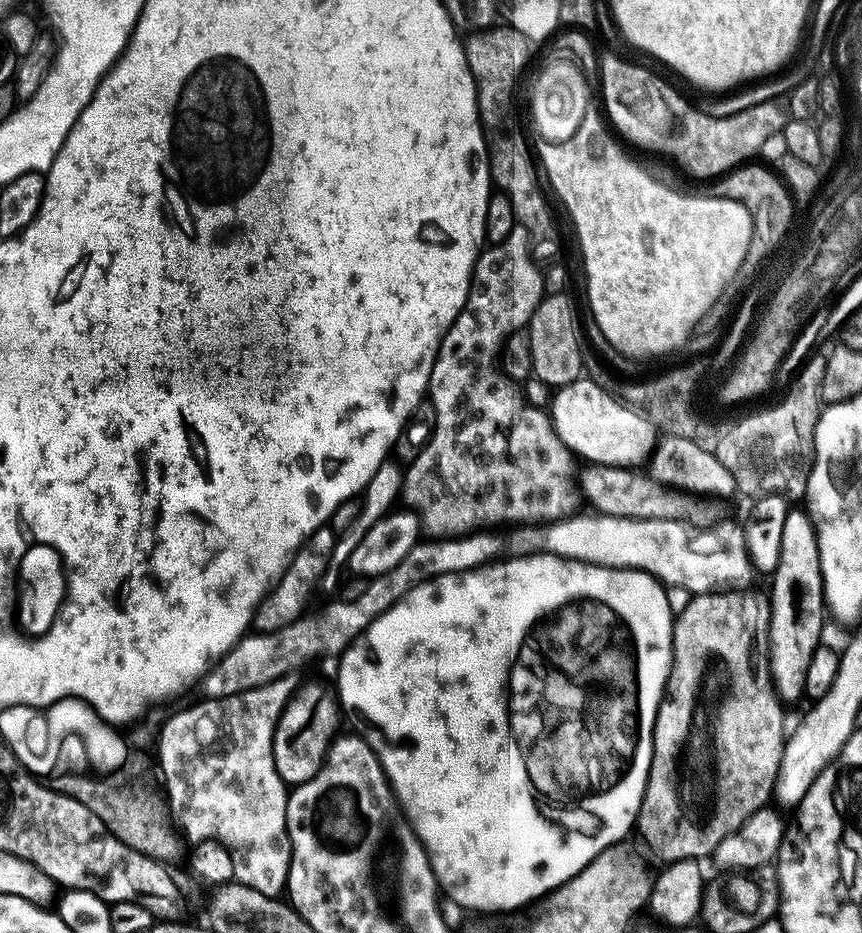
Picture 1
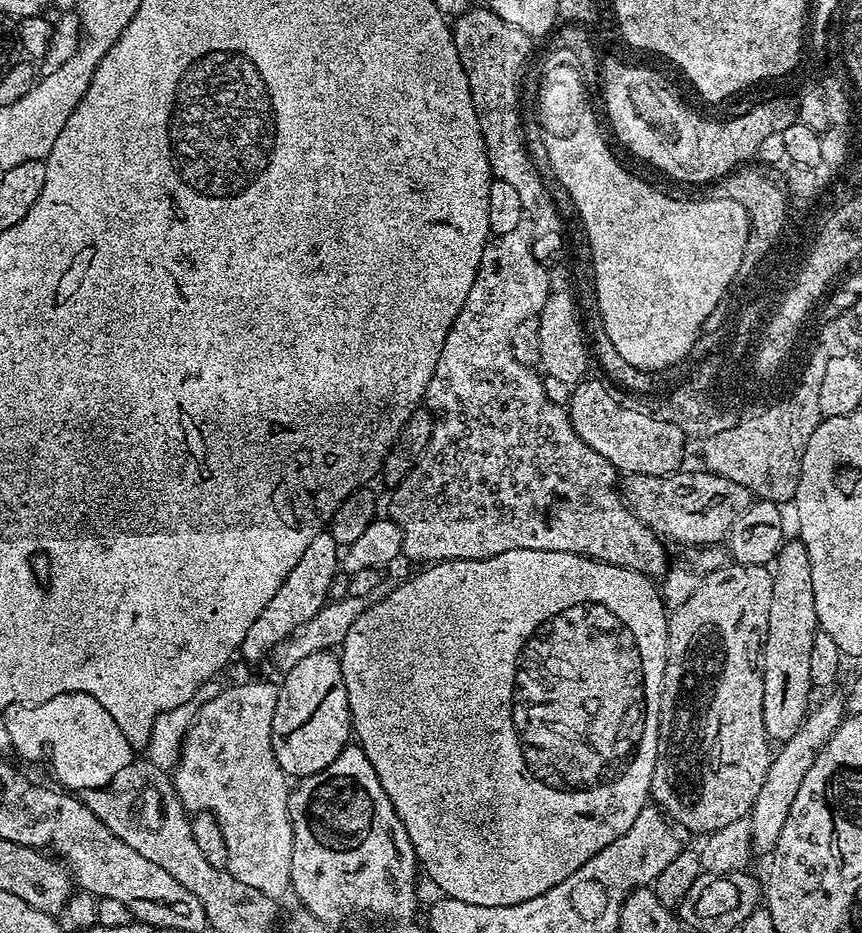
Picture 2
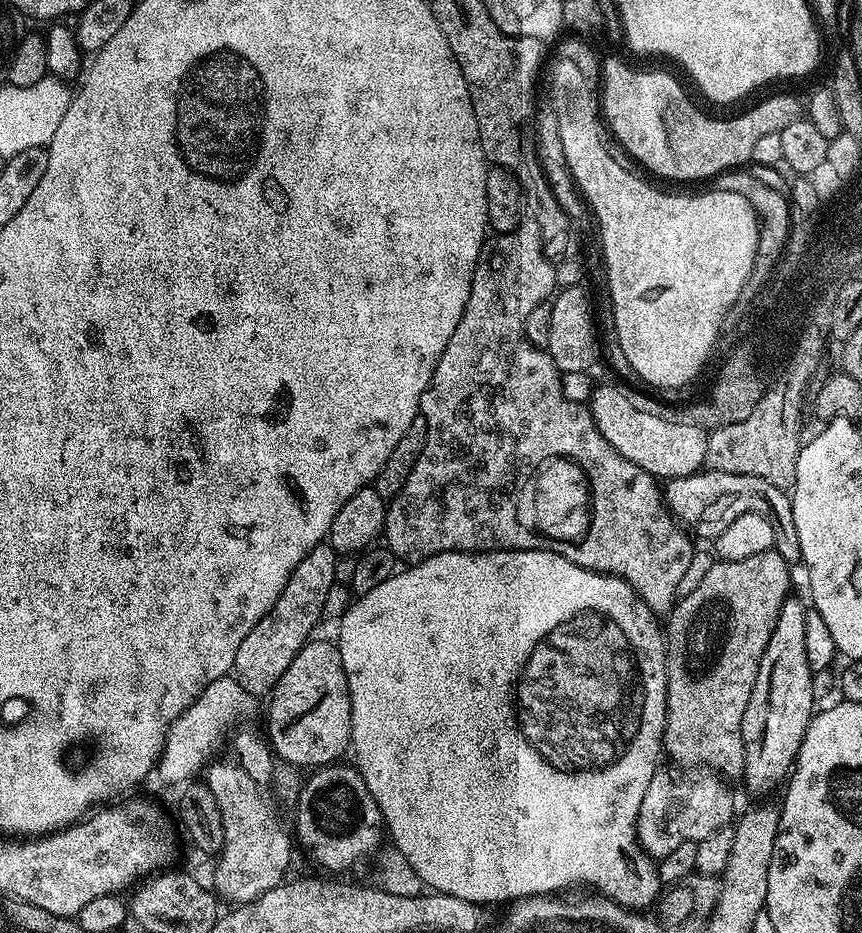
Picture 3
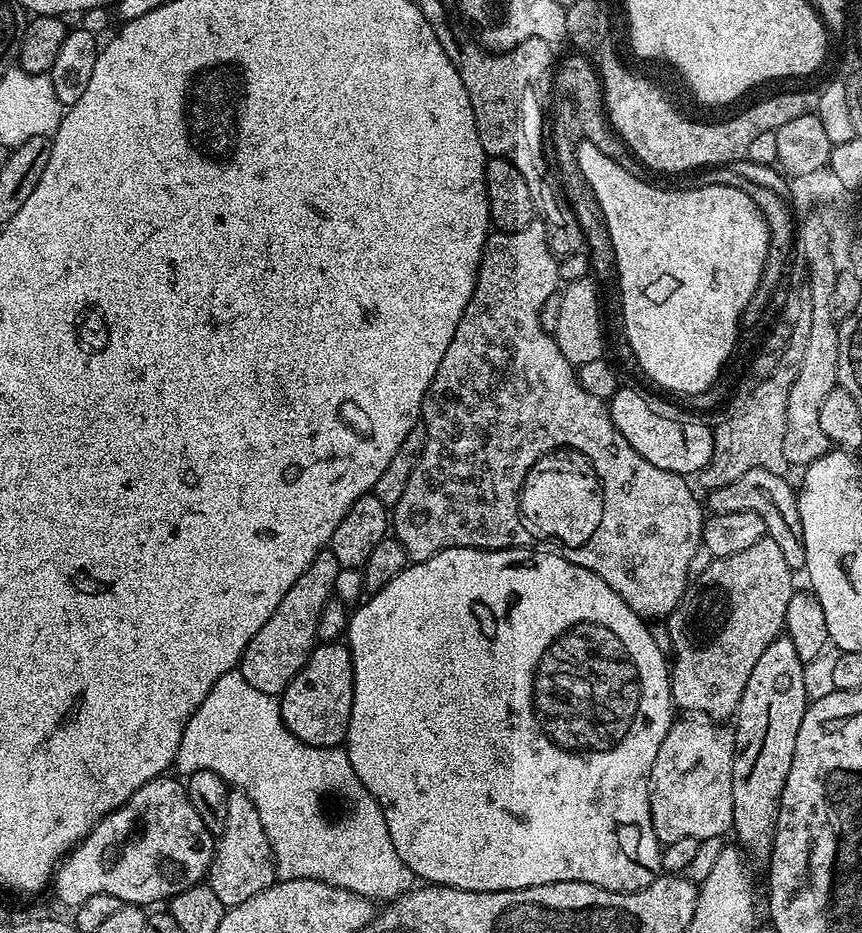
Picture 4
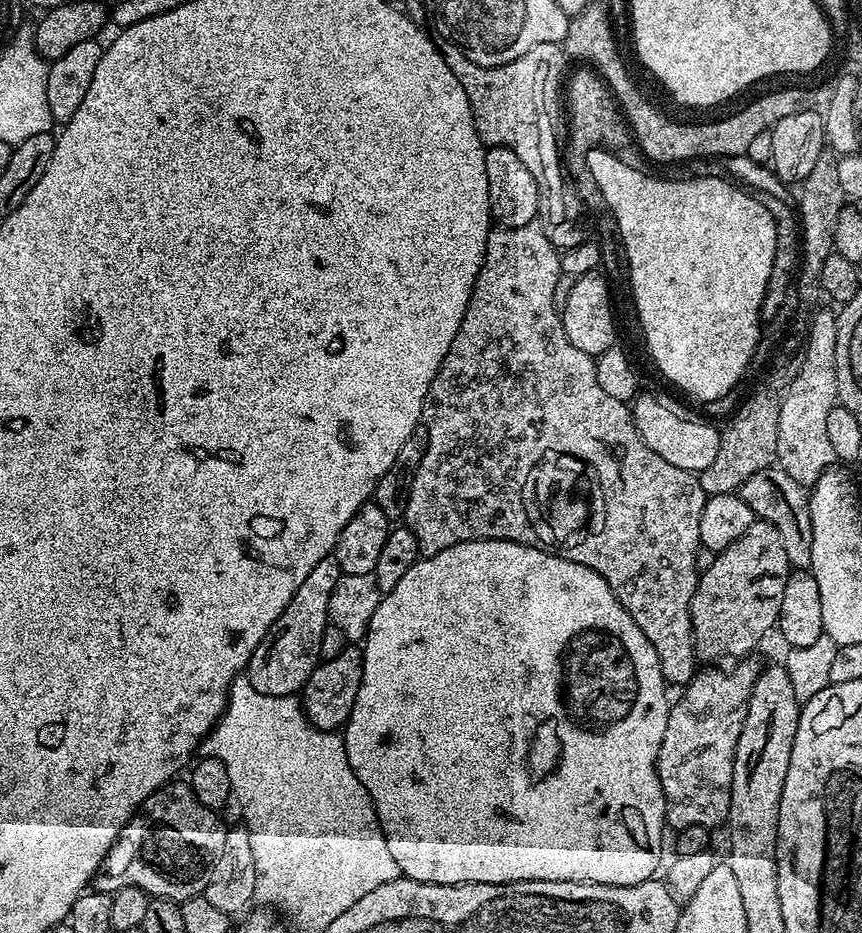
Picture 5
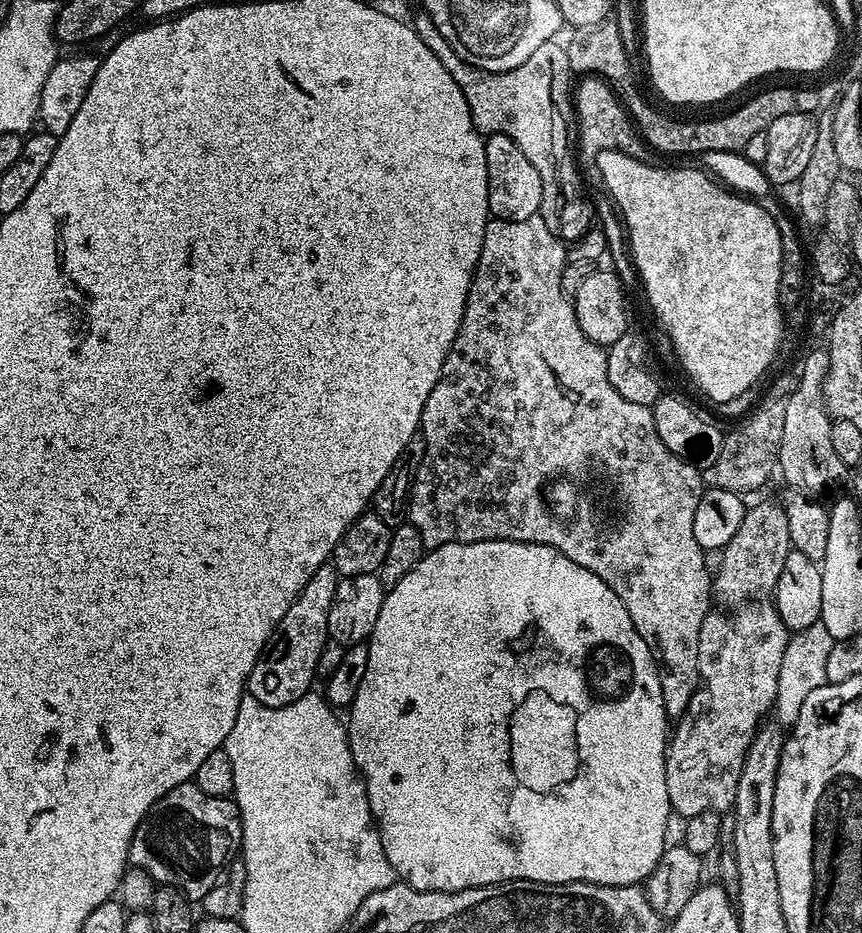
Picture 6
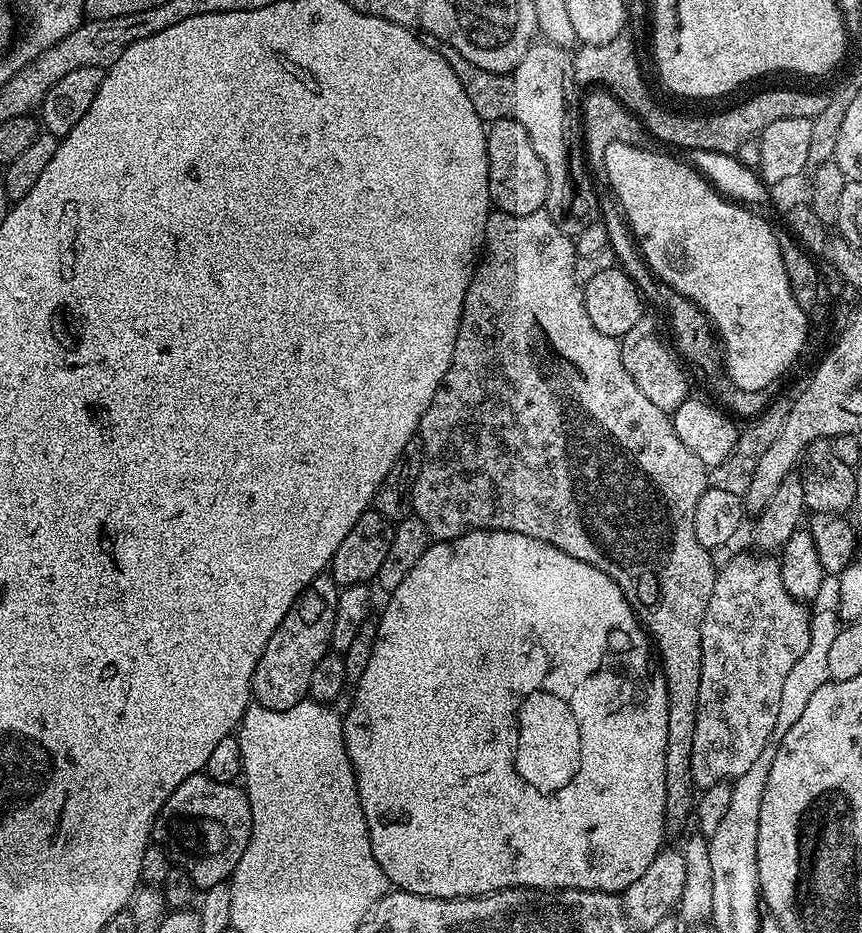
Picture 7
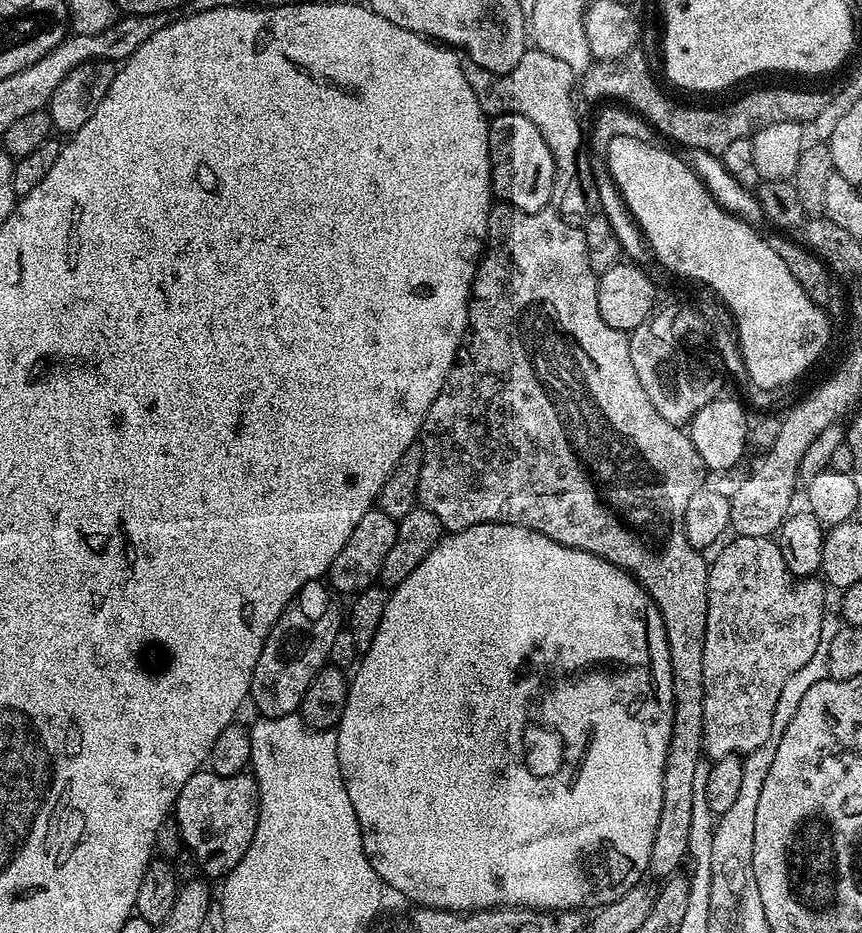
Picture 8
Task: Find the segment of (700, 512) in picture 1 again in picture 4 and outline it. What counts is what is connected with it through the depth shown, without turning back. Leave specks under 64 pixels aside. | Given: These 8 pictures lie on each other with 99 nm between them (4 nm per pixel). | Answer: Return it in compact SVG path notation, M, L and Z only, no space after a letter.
M750 470L730 482L730 486L711 489L707 493L706 508L712 514L734 514L738 510L750 510L758 514L764 523L764 531L774 542L778 542L786 562L793 570L804 568L806 562L806 546L802 538L802 522L798 514L798 492L787 484L784 476L774 474L770 470Z

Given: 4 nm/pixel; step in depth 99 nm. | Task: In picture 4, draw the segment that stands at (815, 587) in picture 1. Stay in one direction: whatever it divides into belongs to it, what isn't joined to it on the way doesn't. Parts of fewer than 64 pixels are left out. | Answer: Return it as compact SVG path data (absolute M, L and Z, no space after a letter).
M777 638L774 642L770 642L762 658L758 658L758 666L754 666L750 682L746 682L746 690L742 690L740 704L736 707L734 717L736 757L732 771L734 814L731 831L736 832L735 843L746 849L747 859L757 860L760 866L767 865L772 856L782 790L786 786L786 774L790 774L790 762L794 762L794 742L798 742L798 726L802 726L802 718L810 703L803 681L804 665L805 661L798 658L798 650L794 650L794 642L786 638Z

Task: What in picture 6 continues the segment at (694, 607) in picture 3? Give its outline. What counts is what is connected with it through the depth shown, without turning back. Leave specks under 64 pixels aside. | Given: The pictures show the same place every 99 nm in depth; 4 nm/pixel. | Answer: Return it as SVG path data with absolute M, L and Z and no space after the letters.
M779 503L756 504L753 508L751 505L745 511L742 526L738 526L734 538L730 538L728 545L720 552L720 570L715 573L712 582L715 599L731 606L740 606L767 597L764 595L775 589L786 554L791 551L790 525L786 522L783 507Z

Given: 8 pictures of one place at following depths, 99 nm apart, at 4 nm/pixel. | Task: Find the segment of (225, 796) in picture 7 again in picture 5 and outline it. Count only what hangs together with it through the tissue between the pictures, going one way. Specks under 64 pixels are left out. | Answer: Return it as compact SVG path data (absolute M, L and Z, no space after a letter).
M180 783L165 784L154 794L150 794L150 798L146 798L136 809L136 813L126 822L120 837L108 851L103 869L94 881L95 891L111 894L119 888L137 888L145 892L149 898L177 902L204 893L212 877L212 867L216 865L222 850L230 842L228 828L216 817L219 815L213 809L202 806L202 802L198 802L198 798L192 792L191 783Z

